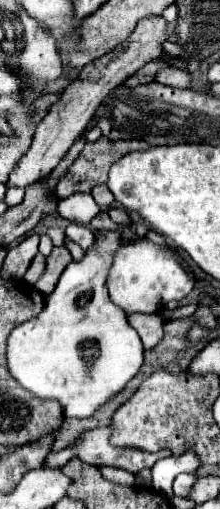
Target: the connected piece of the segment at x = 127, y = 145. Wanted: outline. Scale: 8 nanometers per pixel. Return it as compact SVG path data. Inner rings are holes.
M100 137L94 143L86 143L82 153L78 155L76 163L66 171L66 175L58 181L56 195L66 199L74 193L90 193L92 187L104 185L108 177L108 169L114 161L130 151L142 151L150 145L142 139L124 139L124 141L110 141Z

